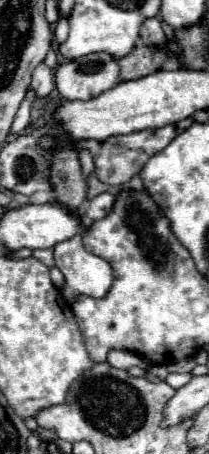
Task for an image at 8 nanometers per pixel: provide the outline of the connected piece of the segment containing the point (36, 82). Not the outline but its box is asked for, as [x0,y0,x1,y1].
[30,63,54,97]

